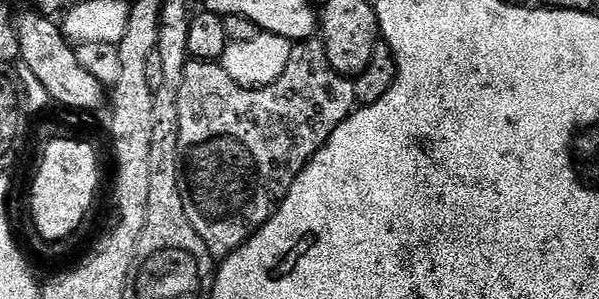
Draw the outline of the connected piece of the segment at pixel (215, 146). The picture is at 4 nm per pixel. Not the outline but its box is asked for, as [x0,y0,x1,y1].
[178,36,356,259]

